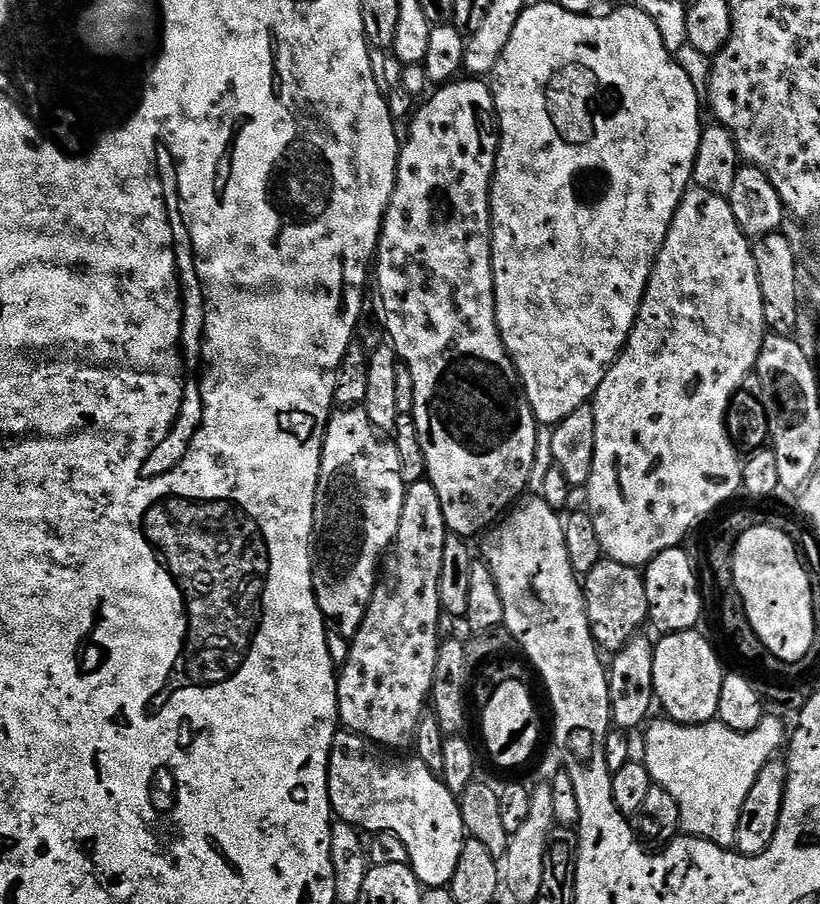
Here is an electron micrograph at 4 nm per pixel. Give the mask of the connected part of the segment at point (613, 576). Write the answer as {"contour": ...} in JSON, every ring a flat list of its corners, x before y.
{"contour":[[601,558,598,566,594,566,594,570,583,577,582,587,592,637,605,653,615,654,622,651,643,629,640,627,649,623,646,586,641,569]]}

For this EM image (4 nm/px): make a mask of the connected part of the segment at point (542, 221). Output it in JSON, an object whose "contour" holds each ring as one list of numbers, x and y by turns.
{"contour":[[552,2,552,4,529,3,514,26,514,34,510,34,510,42,506,42,506,50,502,50,500,61,496,63,494,73,496,81,491,81,490,84,492,97,496,103,496,119,500,134,500,149,496,155,496,169,492,175,492,194,490,197,492,202,492,273,494,274,494,290,496,291,496,321,498,322,500,337,508,351,508,357,511,358,513,366,516,367,516,373,520,375,520,382,524,386,524,393,530,402,532,413,534,413,541,425,548,424,547,426,555,426,566,418,570,418,570,414,574,414,574,410,578,410,595,397,598,386,606,378,609,366,620,357,620,352,626,346,634,322,638,318,638,310,644,301,646,286,650,282,652,268,656,265,658,254,666,242,666,234,670,230,674,214,693,183,692,171,696,165,696,155,698,154,702,131,702,123,700,124,701,93,696,92,694,83,687,77,686,71,676,61,673,53,668,52,666,44,658,32,658,26,651,20,650,15,631,6,624,6,624,8,618,9,617,12,610,13,609,16,600,15,604,14,571,12,566,10,559,2]]}

